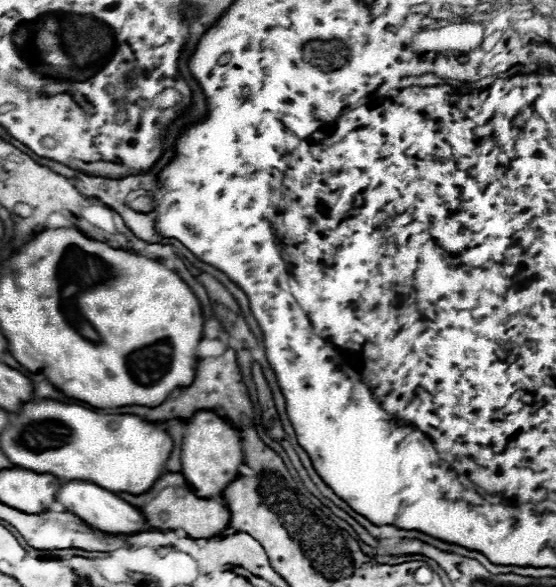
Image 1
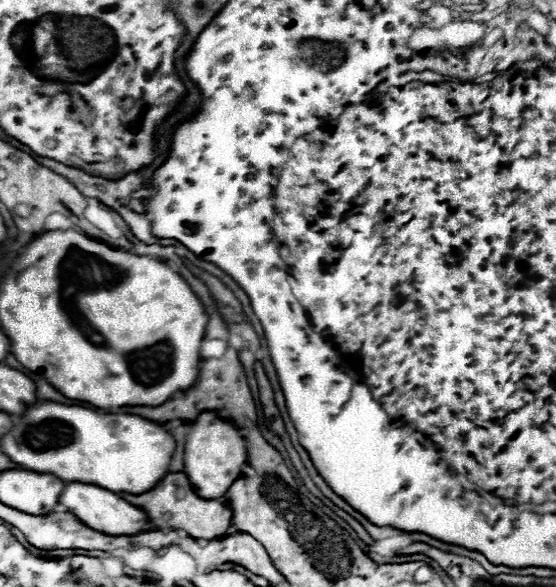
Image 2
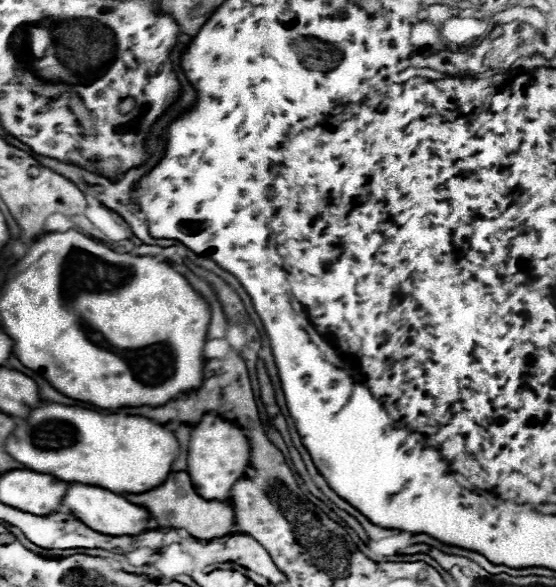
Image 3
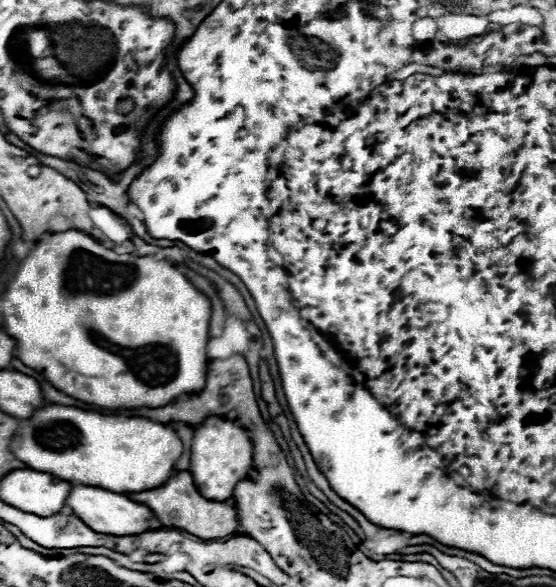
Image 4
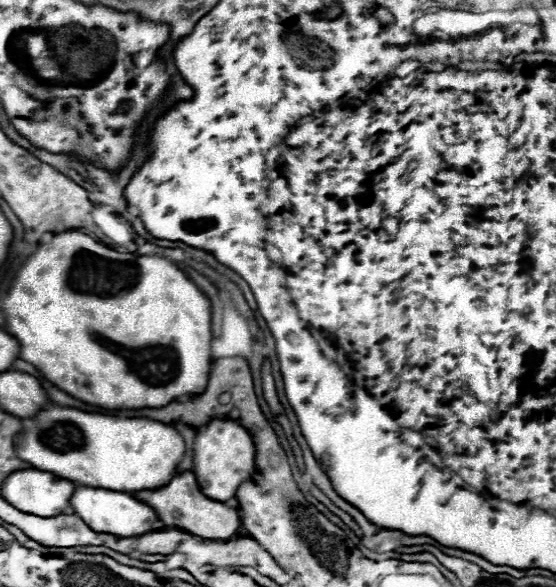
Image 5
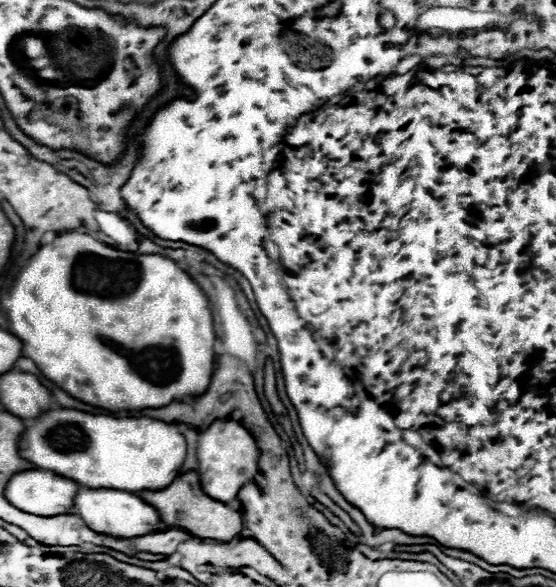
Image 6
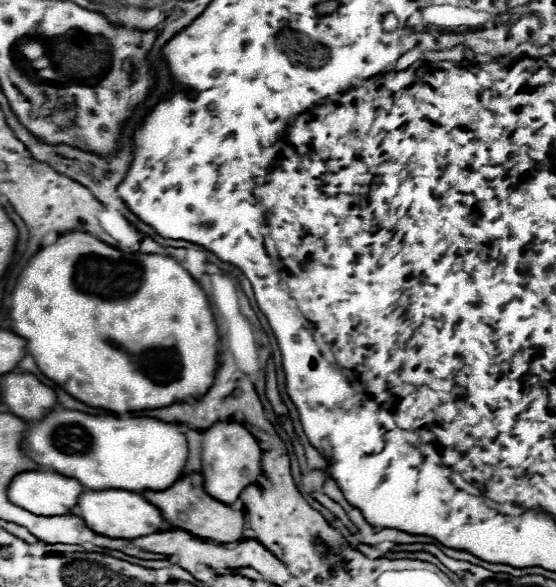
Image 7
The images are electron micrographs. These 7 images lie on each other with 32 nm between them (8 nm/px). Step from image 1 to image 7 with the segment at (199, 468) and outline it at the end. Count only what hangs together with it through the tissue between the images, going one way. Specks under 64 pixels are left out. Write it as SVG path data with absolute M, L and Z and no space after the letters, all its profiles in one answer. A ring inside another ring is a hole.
M218 422L204 430L202 436L204 488L212 498L224 504L232 504L238 500L246 486L258 484L258 476L262 476L262 448L258 446L258 440L242 424L236 422Z

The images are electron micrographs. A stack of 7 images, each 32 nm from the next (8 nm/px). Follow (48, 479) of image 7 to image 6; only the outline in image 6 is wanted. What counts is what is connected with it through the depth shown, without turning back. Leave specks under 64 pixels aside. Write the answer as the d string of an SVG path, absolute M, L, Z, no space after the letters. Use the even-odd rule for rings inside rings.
M24 470L14 474L8 484L6 484L6 500L10 504L14 504L16 508L36 514L36 516L58 516L58 514L66 514L72 506L74 506L74 498L76 492L80 490L80 484L74 480L68 480L64 476L58 476L54 472L46 472L46 470Z

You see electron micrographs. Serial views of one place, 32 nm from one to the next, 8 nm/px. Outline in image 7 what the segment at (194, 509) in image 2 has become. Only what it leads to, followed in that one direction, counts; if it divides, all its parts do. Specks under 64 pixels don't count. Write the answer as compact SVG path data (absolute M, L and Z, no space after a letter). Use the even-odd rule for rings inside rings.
M198 472L180 478L178 482L174 482L170 488L166 488L162 492L146 490L142 494L150 504L156 504L156 508L160 508L164 520L176 528L188 530L200 538L210 538L216 542L240 542L244 538L244 530L246 530L244 512L232 510L228 504L222 504L222 502L214 500L212 496L208 496L208 492L204 490L204 476Z

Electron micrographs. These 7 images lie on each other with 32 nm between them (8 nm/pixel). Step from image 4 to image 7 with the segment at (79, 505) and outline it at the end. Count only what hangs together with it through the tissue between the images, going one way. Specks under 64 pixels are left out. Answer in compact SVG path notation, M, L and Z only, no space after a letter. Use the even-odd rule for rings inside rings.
M84 490L78 500L78 508L88 528L100 532L102 536L120 536L130 540L154 532L164 532L168 528L166 520L162 518L162 512L154 504L144 500L142 494L128 490Z

